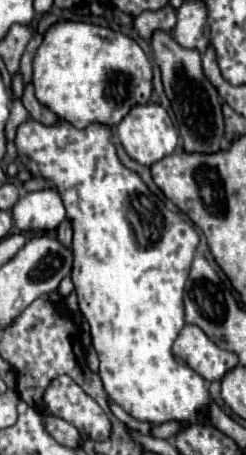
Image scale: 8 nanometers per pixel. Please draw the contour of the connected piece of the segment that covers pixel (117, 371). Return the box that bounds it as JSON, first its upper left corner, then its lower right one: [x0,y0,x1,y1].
[16,119,212,427]

